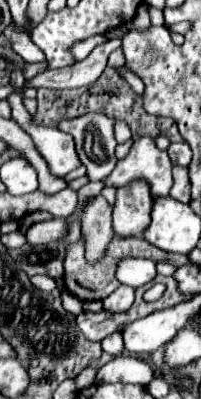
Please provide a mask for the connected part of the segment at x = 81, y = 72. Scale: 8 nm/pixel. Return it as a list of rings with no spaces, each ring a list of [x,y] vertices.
[[[119,38],[108,40],[100,46],[96,46],[88,58],[76,62],[74,66],[64,66],[62,70],[46,70],[42,74],[38,74],[36,78],[32,78],[30,82],[26,82],[26,86],[34,86],[34,88],[80,88],[80,86],[88,86],[92,82],[96,82],[100,78],[100,74],[106,68],[106,60],[108,54],[112,50],[121,47],[122,41]]]

